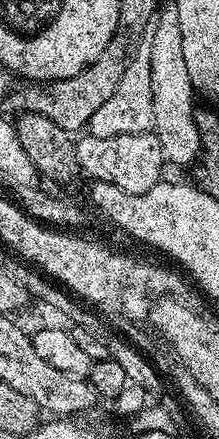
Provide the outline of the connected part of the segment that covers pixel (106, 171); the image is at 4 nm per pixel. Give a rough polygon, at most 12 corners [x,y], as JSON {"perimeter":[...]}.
{"perimeter":[[155,134],[75,143],[90,180],[132,195],[162,182]]}

